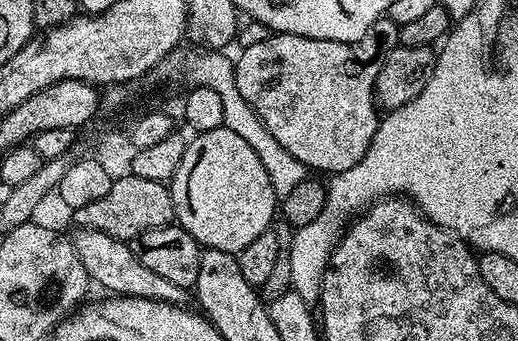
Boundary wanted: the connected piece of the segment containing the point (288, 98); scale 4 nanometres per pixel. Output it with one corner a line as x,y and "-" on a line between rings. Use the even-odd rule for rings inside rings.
387,17
377,19
375,25
371,25
371,29
367,29
367,33
357,43
312,39
311,37
303,37
302,35
270,33
266,39
259,41
259,45
251,45
240,52
241,56
235,59
235,81
237,82
239,93
243,93
247,105
251,105
251,109
255,109
255,113
261,118
263,125
267,125
271,137
275,137
275,141
279,141
279,145
283,145
283,149
287,149
287,153
291,153
291,157
303,161
303,165
307,169
313,170
314,167
317,171
329,171
328,173
346,171
355,165
359,165
363,153
367,153
367,149
375,137
379,122
377,97
373,94
375,81
377,80
379,69
381,68
381,60
385,58
386,51
388,51
390,47
398,46
398,43
399,28
396,23
392,23

